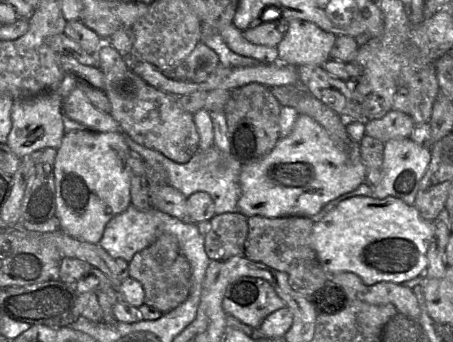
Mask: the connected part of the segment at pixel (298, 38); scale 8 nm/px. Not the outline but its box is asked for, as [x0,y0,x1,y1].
[277,20,336,66]

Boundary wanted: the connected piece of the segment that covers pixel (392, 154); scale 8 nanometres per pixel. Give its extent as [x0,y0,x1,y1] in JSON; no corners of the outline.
[372,138,430,205]

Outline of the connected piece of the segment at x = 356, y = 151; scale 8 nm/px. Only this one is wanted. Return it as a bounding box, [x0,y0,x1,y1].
[239,115,366,218]

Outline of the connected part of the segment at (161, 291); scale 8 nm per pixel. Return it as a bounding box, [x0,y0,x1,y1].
[129,235,192,314]

